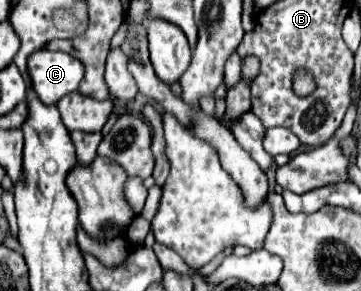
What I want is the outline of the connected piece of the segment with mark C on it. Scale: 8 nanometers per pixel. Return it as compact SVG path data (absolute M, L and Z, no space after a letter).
M38 50L28 58L32 88L44 104L58 104L60 98L78 90L84 66L68 52Z

